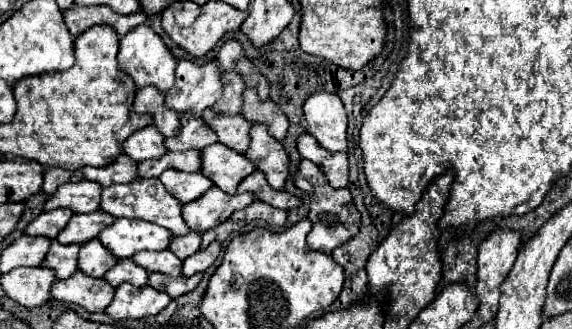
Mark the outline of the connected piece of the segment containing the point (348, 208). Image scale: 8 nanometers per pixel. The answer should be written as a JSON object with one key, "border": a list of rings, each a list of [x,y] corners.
{"border":[[[301,160],[299,164],[299,172],[295,174],[295,186],[303,188],[305,192],[311,194],[311,210],[309,210],[309,220],[313,222],[311,232],[307,234],[307,244],[313,250],[331,254],[337,246],[345,244],[347,240],[351,240],[357,232],[359,232],[359,224],[361,224],[361,214],[353,204],[351,192],[349,188],[343,190],[335,190],[329,186],[325,174],[321,172],[321,168],[317,168],[313,162],[309,160]]]}

